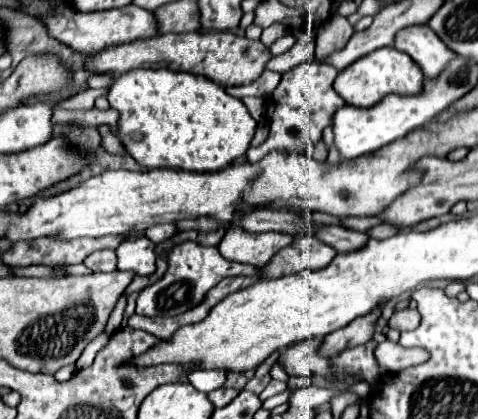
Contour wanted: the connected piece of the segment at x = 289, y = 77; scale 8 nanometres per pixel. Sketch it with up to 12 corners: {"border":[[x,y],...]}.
{"border":[[322,63],[286,71],[266,101],[270,135],[248,149],[316,145],[344,99]]}

